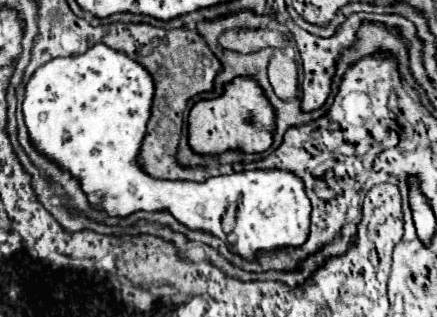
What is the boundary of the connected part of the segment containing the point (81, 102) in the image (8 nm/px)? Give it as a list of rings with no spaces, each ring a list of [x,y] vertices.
[[[94,44],[84,54],[54,58],[34,72],[26,86],[26,100],[22,104],[24,120],[30,140],[38,152],[56,160],[70,170],[88,194],[88,200],[112,216],[128,216],[136,210],[168,210],[188,228],[202,228],[224,238],[232,252],[254,258],[256,250],[274,250],[282,246],[300,246],[308,236],[310,226],[310,198],[304,182],[290,170],[242,170],[224,176],[212,176],[206,182],[192,180],[152,180],[140,168],[140,148],[144,128],[152,114],[154,96],[152,74],[126,52],[116,52],[106,44]]]

